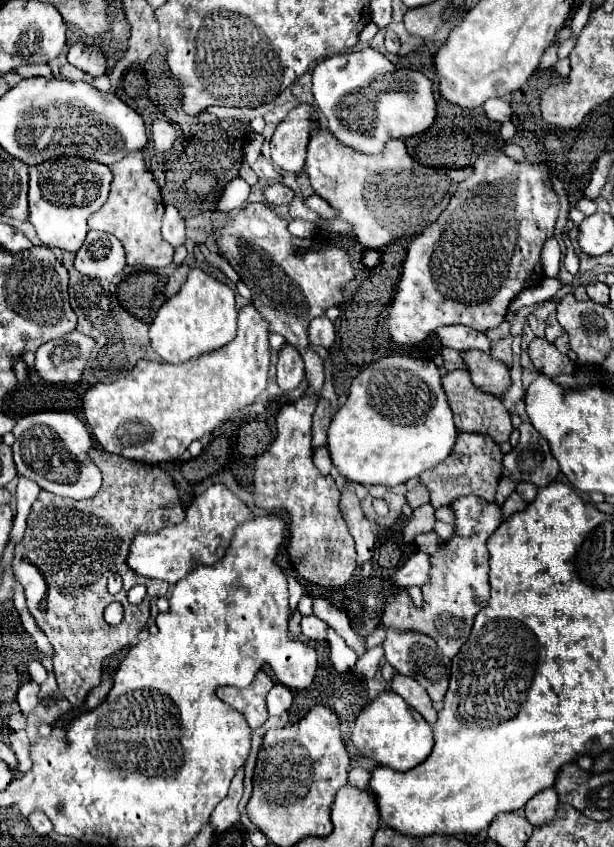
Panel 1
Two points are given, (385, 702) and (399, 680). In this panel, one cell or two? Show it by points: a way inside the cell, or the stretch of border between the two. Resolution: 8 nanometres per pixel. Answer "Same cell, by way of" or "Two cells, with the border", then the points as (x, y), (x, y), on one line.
Two cells, with the border (391, 690), (398, 693), (406, 703), (410, 704), (410, 707), (413, 707), (434, 727)

